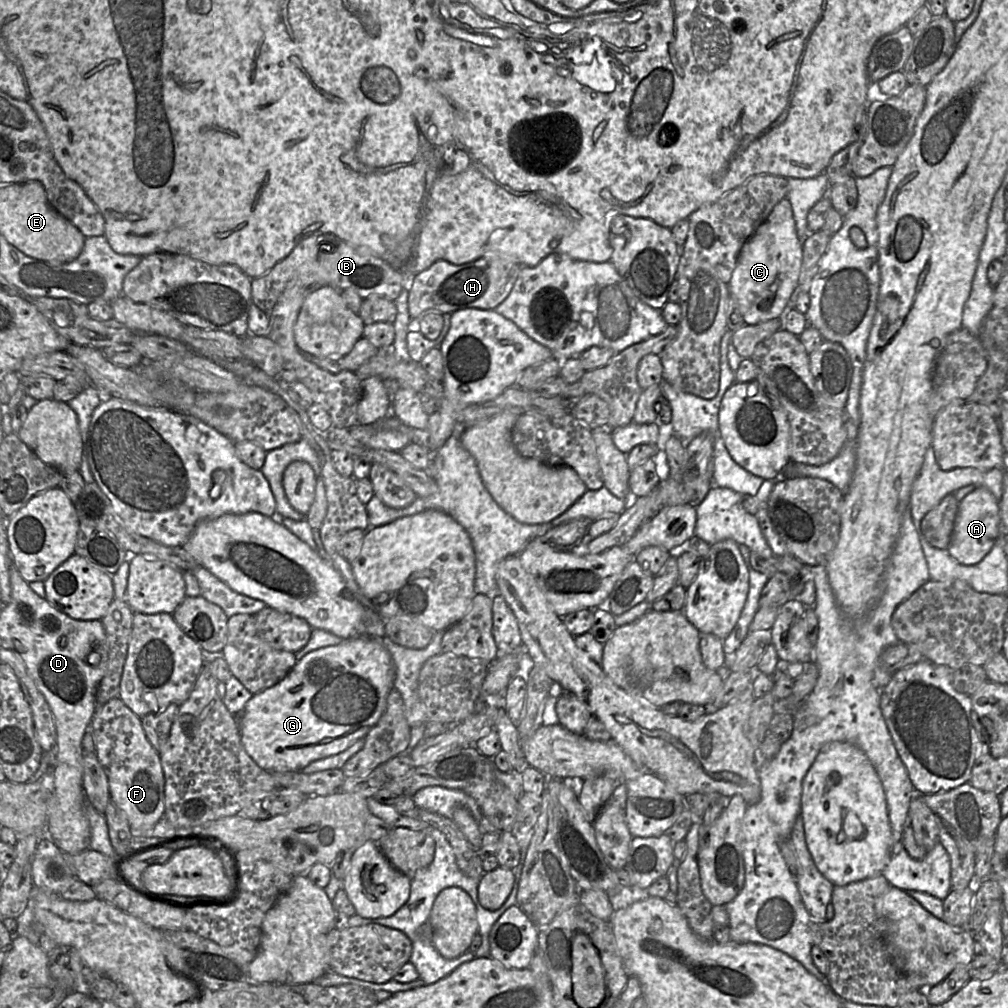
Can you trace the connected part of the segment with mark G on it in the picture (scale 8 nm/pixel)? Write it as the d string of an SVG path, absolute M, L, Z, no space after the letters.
M368 636L354 637L343 640L338 645L310 651L296 662L289 673L279 683L251 696L242 713L238 716L241 743L251 759L260 768L268 772L301 771L301 769L311 762L338 754L359 738L365 737L368 731L378 722L385 710L388 693L394 688L394 678L395 668L391 655L380 639Z

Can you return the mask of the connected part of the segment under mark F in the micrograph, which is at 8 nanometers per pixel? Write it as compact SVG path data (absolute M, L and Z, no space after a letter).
M116 697L96 708L90 731L96 756L108 778L110 799L126 814L132 836L152 837L152 829L164 817L164 773L159 753L147 740L141 718Z

